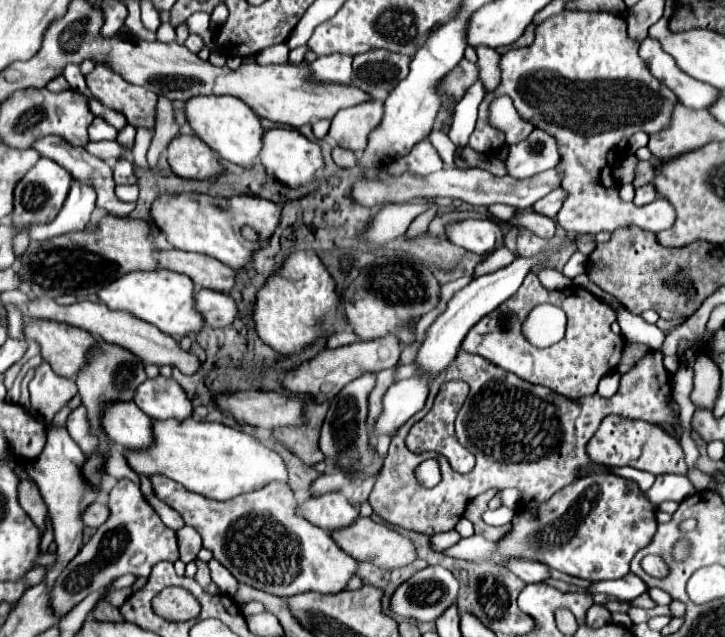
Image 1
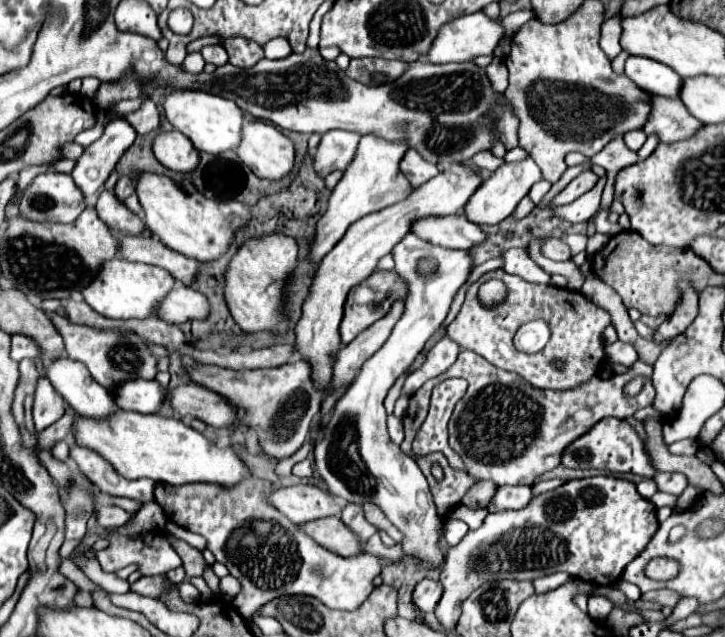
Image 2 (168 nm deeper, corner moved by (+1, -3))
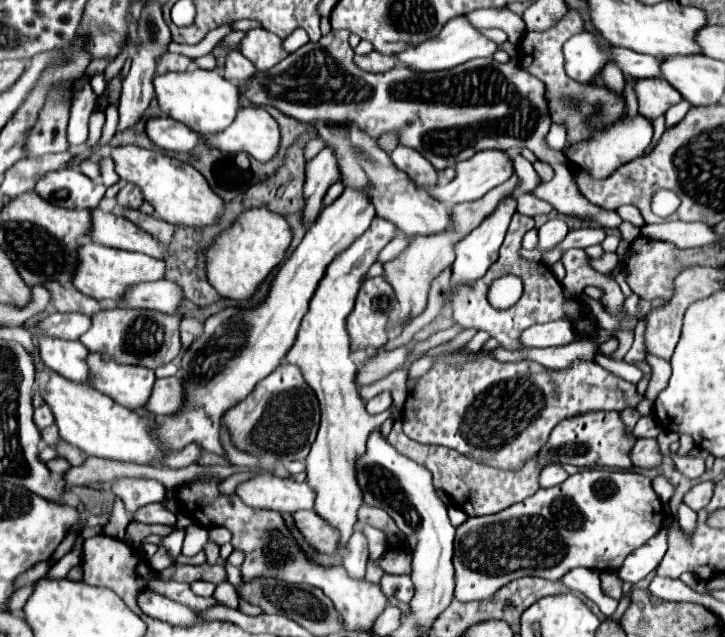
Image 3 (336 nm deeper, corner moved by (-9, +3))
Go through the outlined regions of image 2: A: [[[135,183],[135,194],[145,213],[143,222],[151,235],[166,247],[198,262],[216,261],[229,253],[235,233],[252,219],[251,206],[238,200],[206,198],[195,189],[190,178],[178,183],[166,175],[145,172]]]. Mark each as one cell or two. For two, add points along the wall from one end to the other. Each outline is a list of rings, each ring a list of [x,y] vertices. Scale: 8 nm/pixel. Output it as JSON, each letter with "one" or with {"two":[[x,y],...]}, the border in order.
{"A":"one"}

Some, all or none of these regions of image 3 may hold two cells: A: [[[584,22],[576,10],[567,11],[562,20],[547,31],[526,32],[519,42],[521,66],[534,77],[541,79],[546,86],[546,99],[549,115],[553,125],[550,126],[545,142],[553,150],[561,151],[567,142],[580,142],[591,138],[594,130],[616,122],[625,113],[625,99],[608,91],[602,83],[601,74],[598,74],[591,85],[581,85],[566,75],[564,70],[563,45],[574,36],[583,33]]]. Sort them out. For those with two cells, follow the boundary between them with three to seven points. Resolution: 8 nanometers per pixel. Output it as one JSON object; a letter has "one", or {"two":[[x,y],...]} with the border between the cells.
{"A":{"two":[[553,123],[560,122],[565,127],[567,141]]}}

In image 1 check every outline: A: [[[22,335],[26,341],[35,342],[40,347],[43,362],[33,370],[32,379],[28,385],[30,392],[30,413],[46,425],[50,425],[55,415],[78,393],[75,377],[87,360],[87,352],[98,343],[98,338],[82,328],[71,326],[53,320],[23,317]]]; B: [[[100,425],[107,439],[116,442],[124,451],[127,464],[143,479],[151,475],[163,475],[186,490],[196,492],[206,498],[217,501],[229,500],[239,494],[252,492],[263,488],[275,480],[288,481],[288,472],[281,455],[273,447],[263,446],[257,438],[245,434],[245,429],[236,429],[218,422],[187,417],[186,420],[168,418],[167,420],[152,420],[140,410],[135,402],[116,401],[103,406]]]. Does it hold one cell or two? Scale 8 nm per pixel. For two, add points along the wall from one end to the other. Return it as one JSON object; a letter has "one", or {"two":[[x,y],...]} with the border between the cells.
{"A":{"two":[[43,361],[46,361],[56,373],[64,377],[74,378]]},"B":{"two":[[152,420],[152,441],[150,444],[141,449],[125,448],[123,450]]}}

